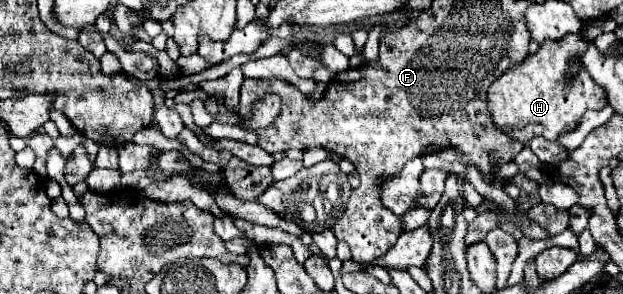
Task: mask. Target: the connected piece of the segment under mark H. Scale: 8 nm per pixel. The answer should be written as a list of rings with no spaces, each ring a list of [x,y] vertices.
[[[569,33],[553,47],[539,47],[535,55],[525,57],[519,67],[507,69],[491,87],[489,87],[489,111],[497,127],[505,129],[505,133],[521,143],[529,143],[535,135],[543,135],[549,141],[555,141],[561,133],[573,131],[583,113],[589,109],[601,111],[607,105],[605,87],[597,85],[587,69],[579,61],[579,71],[567,79],[567,71],[571,67],[571,59],[579,57],[587,51],[591,43],[581,35]]]

